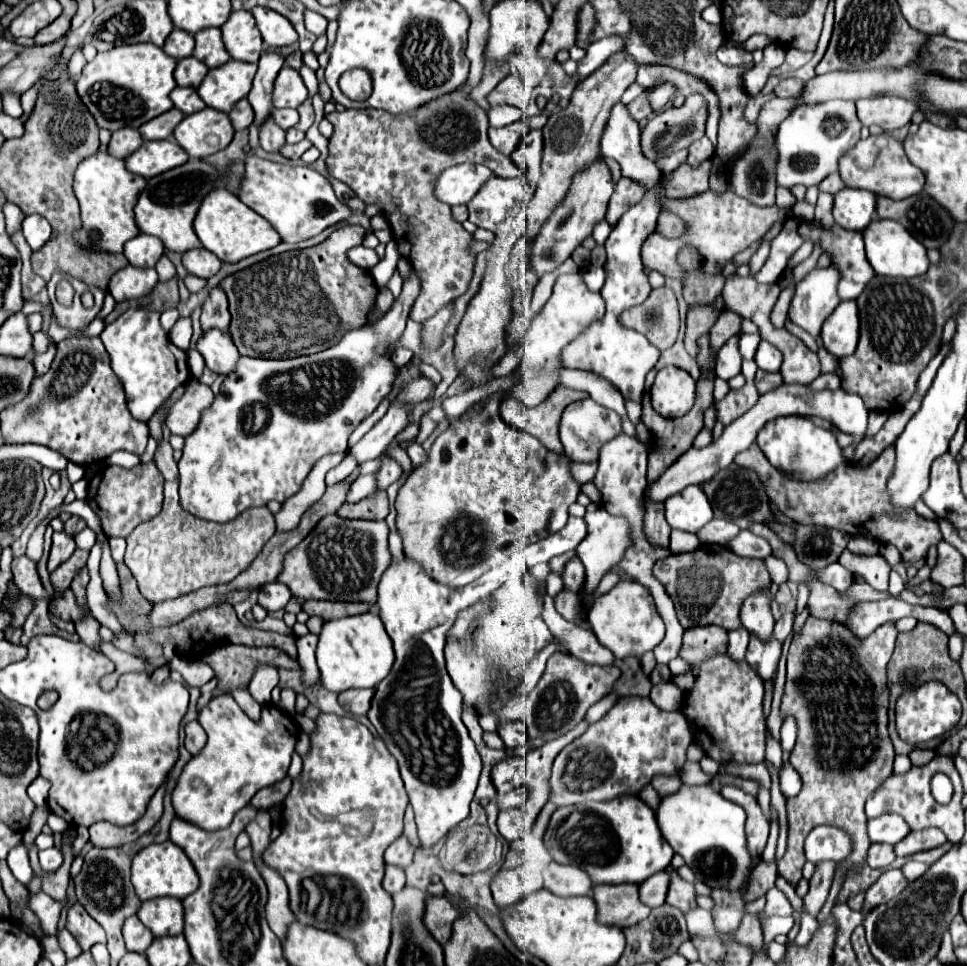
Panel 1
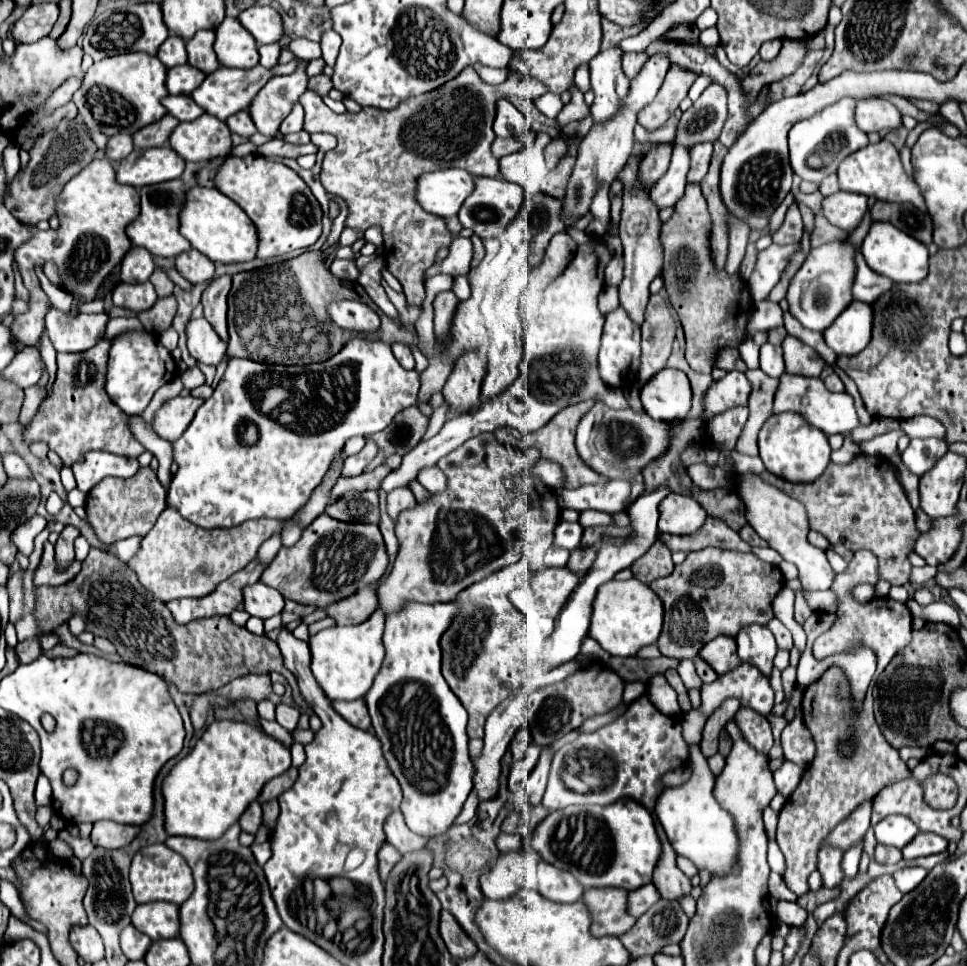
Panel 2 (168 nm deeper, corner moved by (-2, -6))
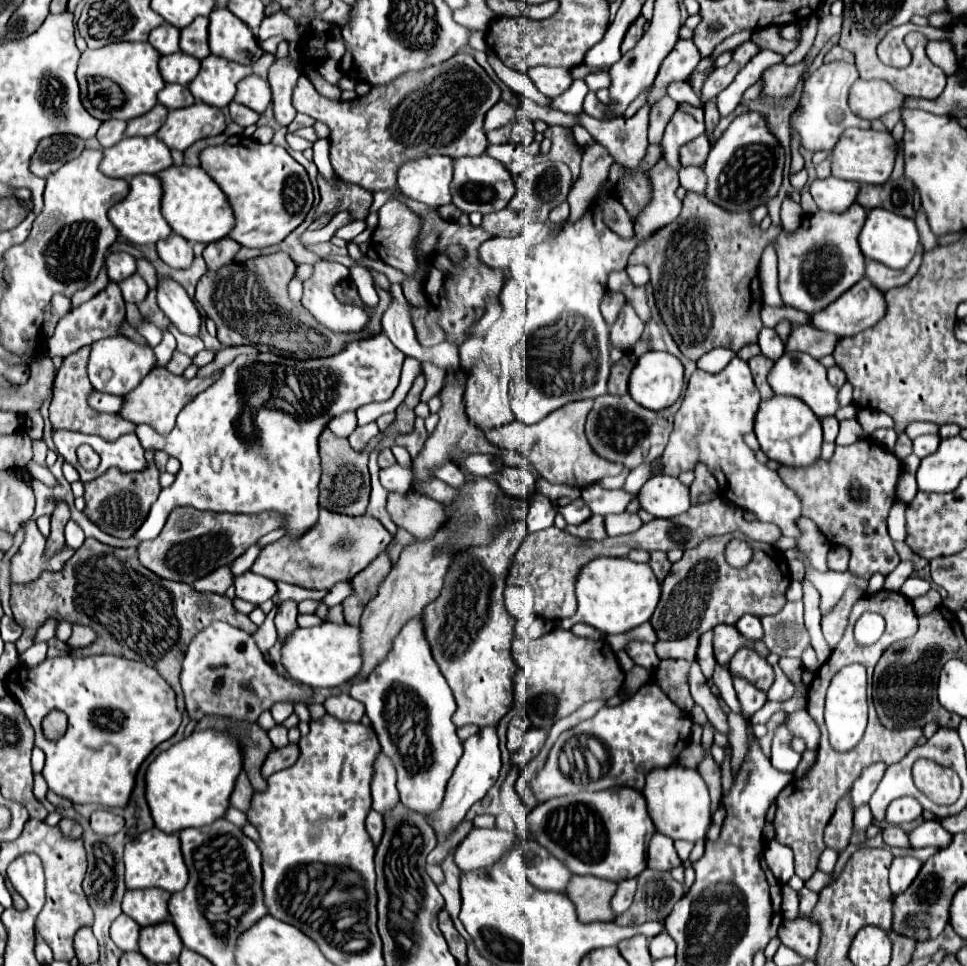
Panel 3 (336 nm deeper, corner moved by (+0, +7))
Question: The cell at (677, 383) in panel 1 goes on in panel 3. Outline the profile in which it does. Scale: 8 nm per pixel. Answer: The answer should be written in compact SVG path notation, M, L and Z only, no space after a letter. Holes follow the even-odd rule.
M648 352L644 358L638 358L630 374L630 394L648 406L648 410L662 410L672 406L684 386L684 366L670 352Z

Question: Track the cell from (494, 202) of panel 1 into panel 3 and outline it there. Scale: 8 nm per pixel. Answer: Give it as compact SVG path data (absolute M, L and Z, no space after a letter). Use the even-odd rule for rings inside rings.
M482 154L482 156L474 156L474 158L466 156L466 158L456 158L454 160L452 204L456 204L462 212L466 212L466 214L498 212L498 210L508 206L514 192L516 192L516 186L514 186L512 174L506 170L506 166L502 162L494 160L492 156Z

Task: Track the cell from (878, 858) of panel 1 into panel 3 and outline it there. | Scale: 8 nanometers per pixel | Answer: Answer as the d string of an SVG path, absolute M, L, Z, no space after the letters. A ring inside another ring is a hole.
M886 826L882 830L882 838L884 838L886 846L898 846L898 848L908 846L908 836L900 826Z

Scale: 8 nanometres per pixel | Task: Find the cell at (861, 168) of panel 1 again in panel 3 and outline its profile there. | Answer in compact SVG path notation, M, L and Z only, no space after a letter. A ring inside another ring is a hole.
M848 128L838 144L832 150L832 176L842 180L854 180L860 184L884 184L894 168L896 158L896 142L890 132L878 132L878 130L860 130L860 128Z

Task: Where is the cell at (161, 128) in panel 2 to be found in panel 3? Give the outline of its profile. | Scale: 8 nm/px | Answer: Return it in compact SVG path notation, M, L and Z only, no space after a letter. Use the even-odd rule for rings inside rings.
M156 104L148 114L128 122L126 136L152 136L152 134L156 134L160 130L166 114L168 114L168 110L162 104Z

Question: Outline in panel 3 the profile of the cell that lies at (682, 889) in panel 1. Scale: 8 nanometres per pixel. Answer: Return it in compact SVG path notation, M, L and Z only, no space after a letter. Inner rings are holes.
M654 834L652 842L648 846L648 868L650 870L660 870L660 872L670 872L672 868L682 866L682 860L678 858L674 850L674 842L666 838L664 834Z

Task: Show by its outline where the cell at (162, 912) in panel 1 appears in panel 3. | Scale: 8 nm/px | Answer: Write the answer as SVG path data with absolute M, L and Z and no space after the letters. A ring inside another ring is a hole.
M146 888L146 890L128 890L122 902L122 912L134 918L140 926L160 924L164 922L168 912L168 900L170 892L164 892L160 888Z

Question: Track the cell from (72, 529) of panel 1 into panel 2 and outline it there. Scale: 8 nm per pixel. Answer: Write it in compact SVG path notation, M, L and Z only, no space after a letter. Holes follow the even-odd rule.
M64 527L64 531L60 533L56 545L54 545L54 553L56 553L56 565L58 571L64 571L70 567L70 563L74 561L74 539L78 537L78 529L76 527Z

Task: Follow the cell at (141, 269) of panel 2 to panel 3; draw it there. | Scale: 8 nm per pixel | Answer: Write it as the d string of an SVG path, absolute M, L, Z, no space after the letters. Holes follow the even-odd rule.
M126 252L108 254L106 266L108 266L110 280L120 282L120 280L124 280L124 278L128 278L128 276L132 276L136 272L136 258L126 254Z

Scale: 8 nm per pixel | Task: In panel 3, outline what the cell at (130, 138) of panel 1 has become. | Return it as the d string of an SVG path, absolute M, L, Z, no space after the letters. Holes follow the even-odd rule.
M108 120L100 126L98 130L98 140L102 144L102 148L112 148L114 144L118 144L124 138L124 130L126 130L126 122L120 120Z

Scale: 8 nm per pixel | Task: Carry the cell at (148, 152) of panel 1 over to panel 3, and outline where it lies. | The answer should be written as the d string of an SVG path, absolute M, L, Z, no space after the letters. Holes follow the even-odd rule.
M158 136L122 138L116 146L104 150L100 170L114 178L132 178L136 174L158 174L172 166L170 148Z

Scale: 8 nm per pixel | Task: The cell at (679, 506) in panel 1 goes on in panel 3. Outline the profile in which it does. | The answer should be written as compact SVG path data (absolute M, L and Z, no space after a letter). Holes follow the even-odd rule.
M654 476L638 492L640 506L654 518L674 518L690 504L690 488L674 476Z

